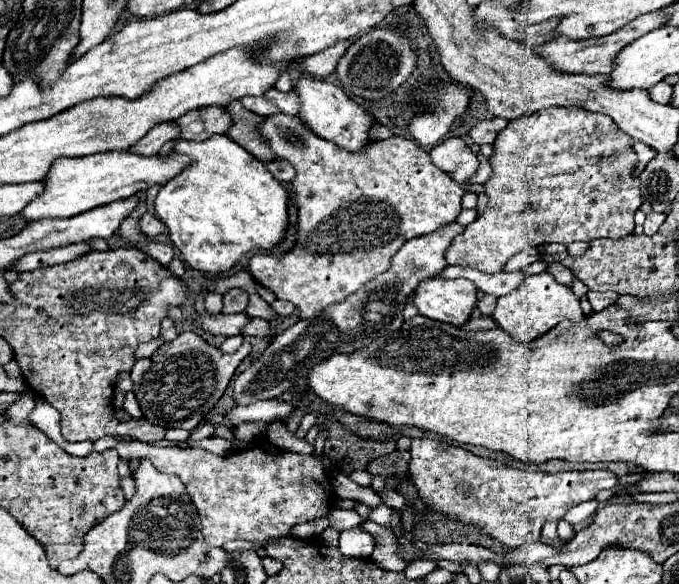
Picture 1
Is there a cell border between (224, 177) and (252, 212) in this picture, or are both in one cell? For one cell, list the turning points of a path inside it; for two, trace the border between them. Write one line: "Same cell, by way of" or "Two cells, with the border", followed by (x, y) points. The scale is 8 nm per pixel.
Same cell, by way of (229, 197)

